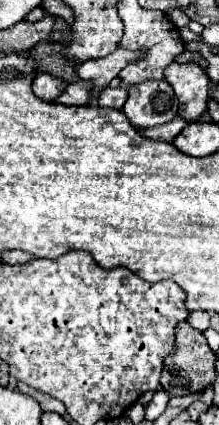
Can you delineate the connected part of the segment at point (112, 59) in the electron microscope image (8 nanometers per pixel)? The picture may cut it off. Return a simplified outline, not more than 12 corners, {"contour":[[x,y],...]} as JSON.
{"contour":[[116,48],[110,56],[78,64],[84,80],[106,88],[124,66],[144,58],[146,50]]}

